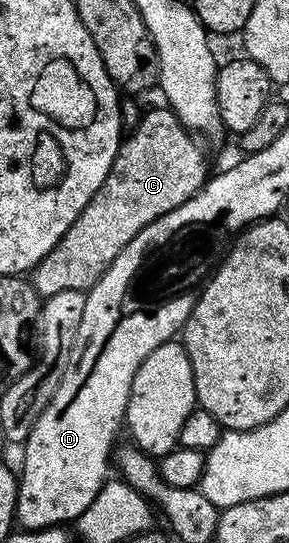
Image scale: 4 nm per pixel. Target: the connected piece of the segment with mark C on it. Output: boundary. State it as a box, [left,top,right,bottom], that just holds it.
[28,106,208,298]

